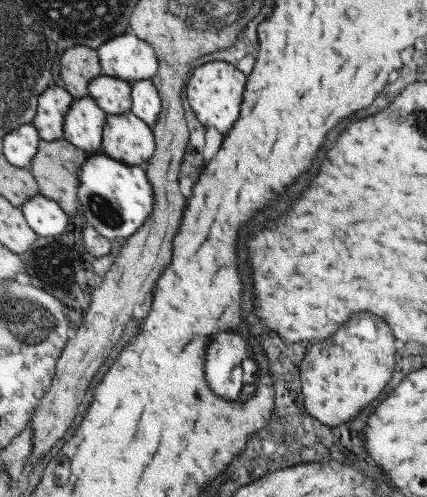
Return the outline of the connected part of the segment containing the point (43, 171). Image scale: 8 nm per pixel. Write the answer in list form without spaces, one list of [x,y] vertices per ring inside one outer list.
[[[64,138],[52,142],[40,139],[38,153],[34,155],[34,161],[32,161],[32,165],[28,169],[39,185],[39,194],[58,203],[68,216],[74,216],[81,208],[78,198],[81,180],[78,177],[78,173],[80,173],[82,163],[89,156],[89,153],[72,145]]]

